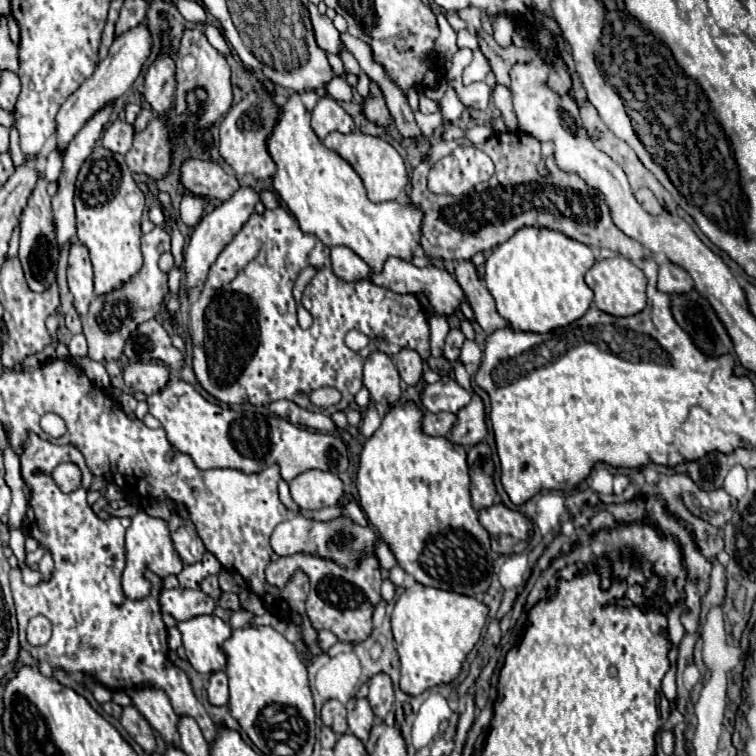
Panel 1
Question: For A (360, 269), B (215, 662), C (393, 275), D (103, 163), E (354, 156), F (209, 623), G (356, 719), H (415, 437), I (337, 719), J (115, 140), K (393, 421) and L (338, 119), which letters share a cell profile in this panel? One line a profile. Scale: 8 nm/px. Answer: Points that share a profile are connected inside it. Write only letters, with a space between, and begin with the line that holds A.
A
B F
C
D
E
G
H K
I
J
L

